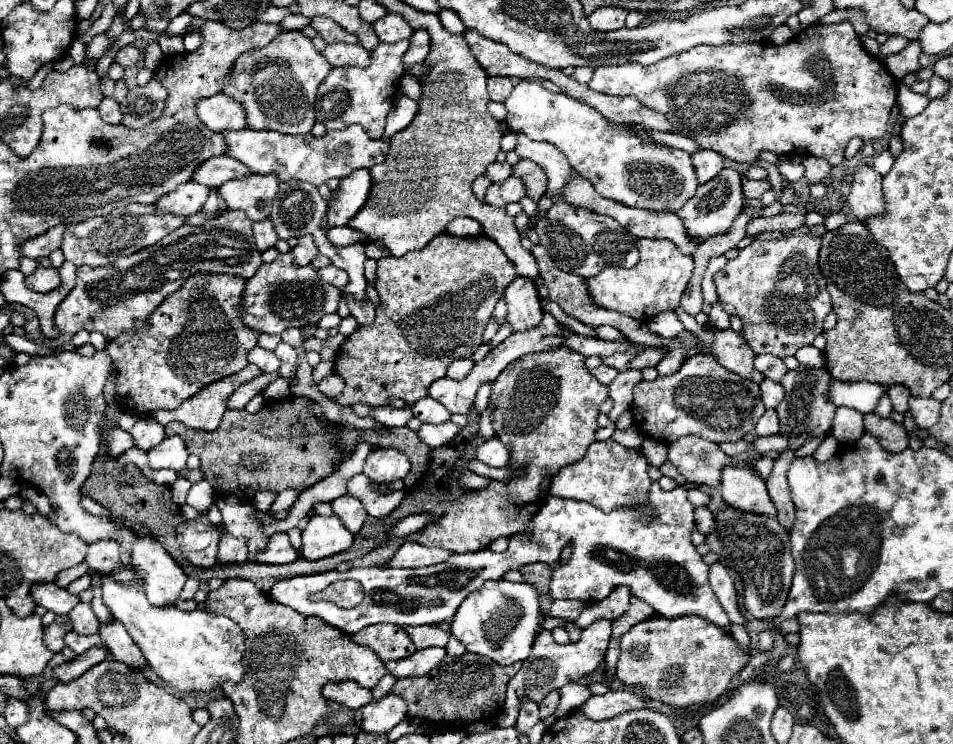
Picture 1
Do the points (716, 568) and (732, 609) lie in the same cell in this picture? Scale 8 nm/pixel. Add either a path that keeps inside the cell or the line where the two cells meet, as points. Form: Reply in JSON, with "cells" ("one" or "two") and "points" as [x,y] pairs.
{"cells":"one","points":[[726,587]]}

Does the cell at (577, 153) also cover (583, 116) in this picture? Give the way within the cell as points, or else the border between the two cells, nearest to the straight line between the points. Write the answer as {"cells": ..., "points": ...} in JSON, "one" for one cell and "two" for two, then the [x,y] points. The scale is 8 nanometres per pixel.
{"cells":"one","points":[[578,135]]}

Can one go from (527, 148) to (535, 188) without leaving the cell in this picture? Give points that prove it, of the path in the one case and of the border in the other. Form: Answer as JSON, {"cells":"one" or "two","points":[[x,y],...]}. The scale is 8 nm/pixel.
{"cells":"two","points":[[520,158],[526,160],[530,159],[531,161],[538,163],[543,168],[543,171],[545,171],[545,175],[547,176],[545,196]]}

